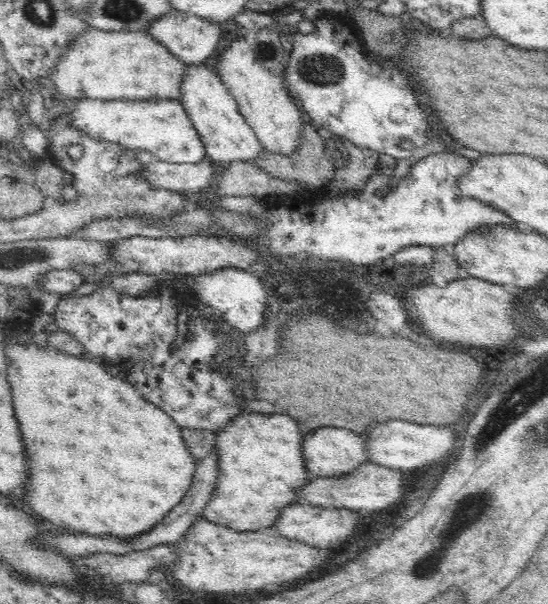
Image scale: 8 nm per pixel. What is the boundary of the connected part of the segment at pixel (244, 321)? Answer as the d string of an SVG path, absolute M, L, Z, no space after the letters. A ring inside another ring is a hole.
M228 267L228 269L218 269L214 273L190 275L186 286L190 288L190 292L193 293L198 302L205 303L208 307L220 311L228 324L236 330L246 334L264 325L264 319L266 319L264 311L269 302L269 295L258 276L242 269Z

